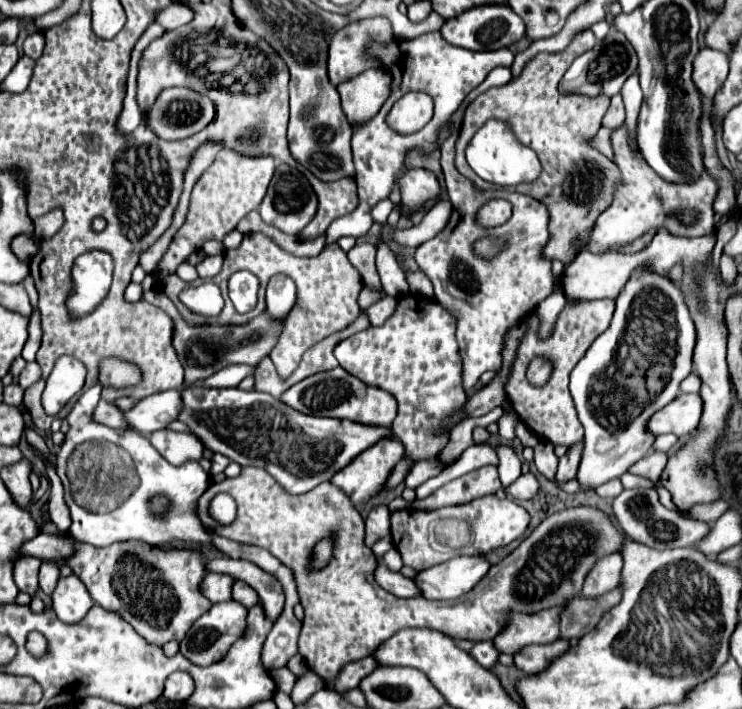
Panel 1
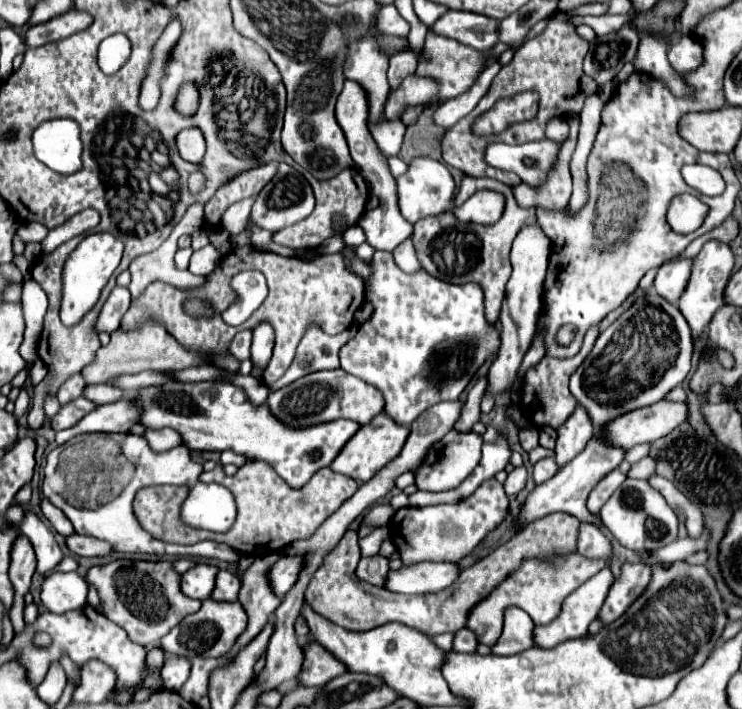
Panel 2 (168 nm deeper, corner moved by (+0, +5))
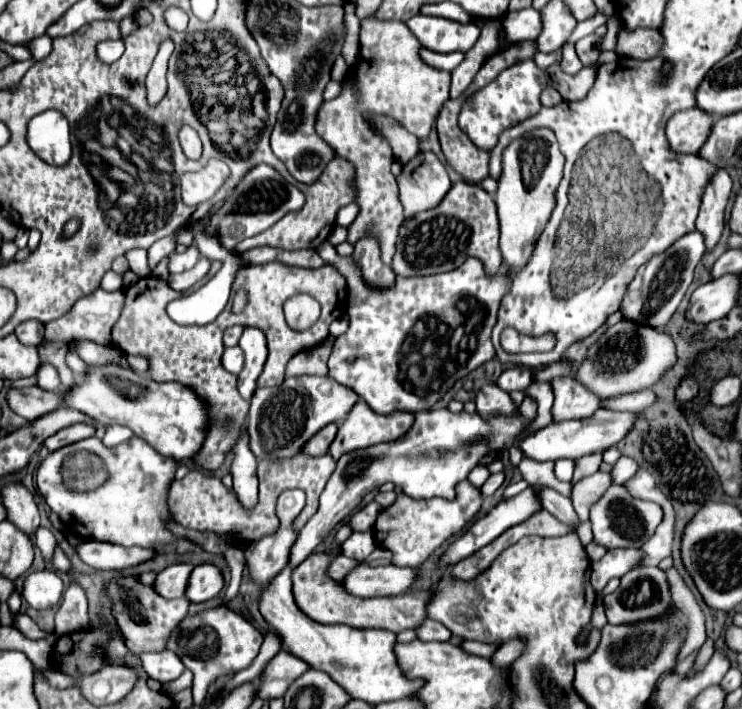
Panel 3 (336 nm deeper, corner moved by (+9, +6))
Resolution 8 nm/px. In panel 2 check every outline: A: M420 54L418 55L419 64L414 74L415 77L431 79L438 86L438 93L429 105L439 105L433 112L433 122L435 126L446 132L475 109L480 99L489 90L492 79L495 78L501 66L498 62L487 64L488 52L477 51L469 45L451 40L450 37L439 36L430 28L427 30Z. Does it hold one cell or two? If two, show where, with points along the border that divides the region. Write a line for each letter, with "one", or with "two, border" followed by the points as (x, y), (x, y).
A: two, border (488, 66), (478, 75), (476, 81), (465, 92), (439, 105)

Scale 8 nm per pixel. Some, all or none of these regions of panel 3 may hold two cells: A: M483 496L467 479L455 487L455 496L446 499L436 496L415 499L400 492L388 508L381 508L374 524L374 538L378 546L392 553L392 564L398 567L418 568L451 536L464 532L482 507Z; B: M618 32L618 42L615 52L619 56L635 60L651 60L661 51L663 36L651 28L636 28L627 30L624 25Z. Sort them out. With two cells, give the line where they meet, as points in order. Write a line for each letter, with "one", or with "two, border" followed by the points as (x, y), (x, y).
A: one
B: one

